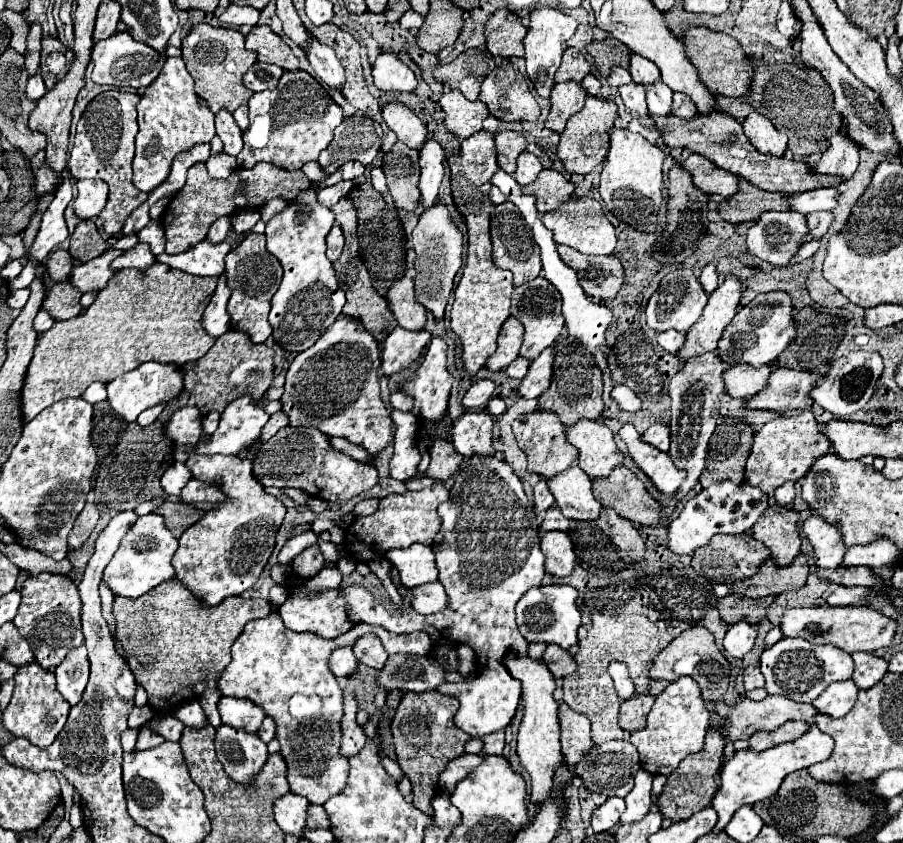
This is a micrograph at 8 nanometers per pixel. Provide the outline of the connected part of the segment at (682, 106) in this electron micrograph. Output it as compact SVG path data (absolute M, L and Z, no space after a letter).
M675 92L673 94L673 114L679 118L695 118L697 116L697 108L691 102L691 98L687 94Z

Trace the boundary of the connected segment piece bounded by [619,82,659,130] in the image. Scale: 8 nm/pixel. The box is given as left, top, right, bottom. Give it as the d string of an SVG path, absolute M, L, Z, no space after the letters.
M631 82L631 84L627 84L627 86L621 86L619 92L621 92L621 98L623 98L629 114L631 114L635 120L639 120L639 124L641 124L645 130L659 130L659 128L655 126L655 120L651 118L651 114L649 114L649 110L647 110L645 88L643 88L643 86Z

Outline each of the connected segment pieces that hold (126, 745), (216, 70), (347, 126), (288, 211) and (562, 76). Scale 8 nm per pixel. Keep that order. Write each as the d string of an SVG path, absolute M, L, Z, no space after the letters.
M125 730L121 734L121 745L124 752L132 752L135 750L139 730Z
M195 24L191 34L183 38L181 50L187 70L195 80L195 92L209 102L209 108L215 114L223 108L235 112L253 96L253 92L243 86L243 74L255 64L255 52L245 48L245 36L239 30Z
M365 114L349 116L337 126L329 148L319 156L319 164L327 170L341 168L345 160L363 162L369 166L381 148L381 138L381 124Z
M301 192L295 204L289 204L267 222L267 250L283 266L283 280L273 294L269 312L273 338L283 350L303 352L315 344L335 322L345 304L345 292L339 288L335 270L325 256L325 238L333 224L335 216L329 208L317 202L317 192Z
M567 48L563 52L563 62L561 62L559 70L555 72L555 82L567 82L567 80L581 82L589 74L589 70L591 70L591 66L579 50Z

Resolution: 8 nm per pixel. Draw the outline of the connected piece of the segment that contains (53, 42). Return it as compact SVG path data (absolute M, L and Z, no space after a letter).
M45 36L43 38L43 50L41 50L41 62L45 62L45 56L49 56L51 52L63 52L63 44L57 38Z

